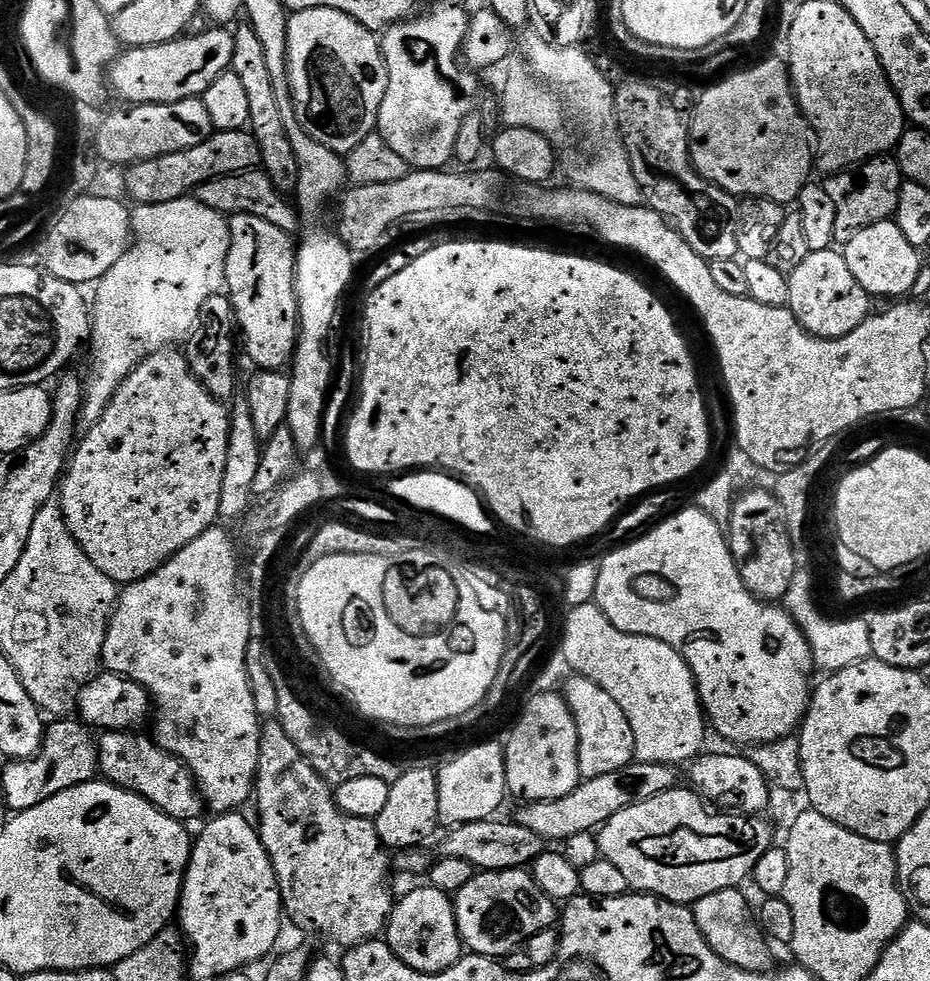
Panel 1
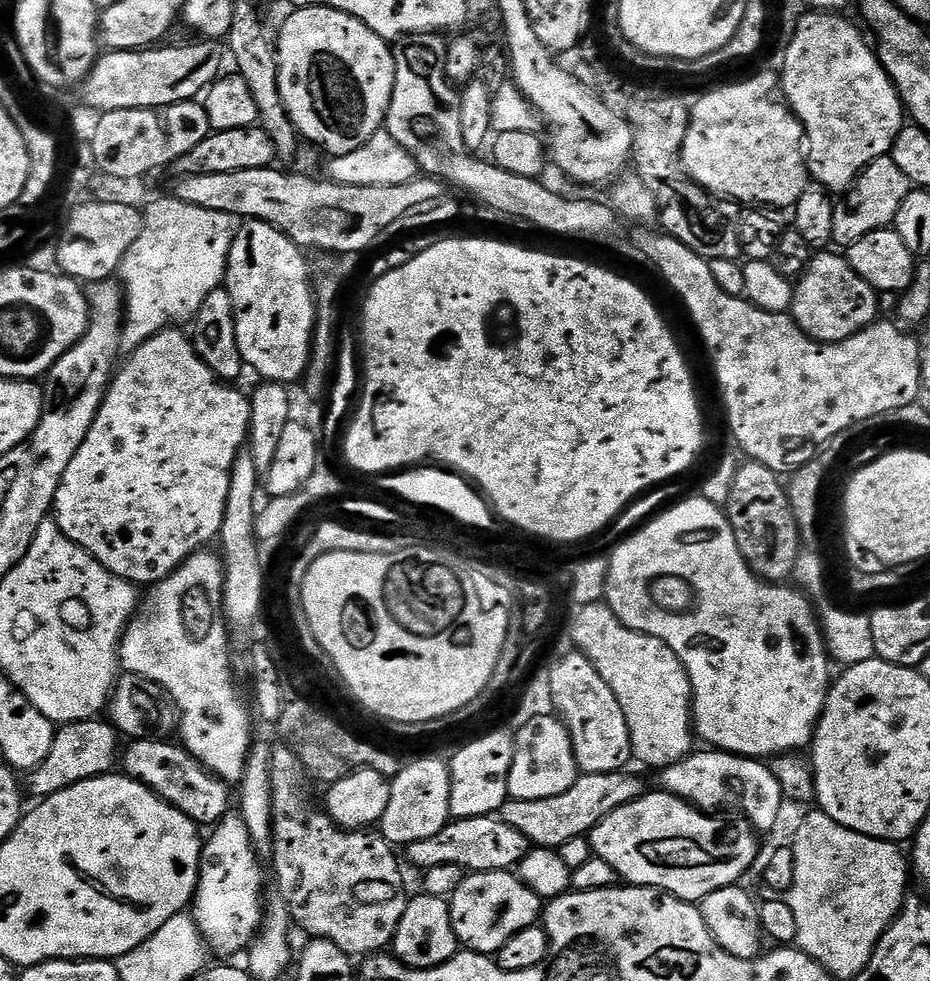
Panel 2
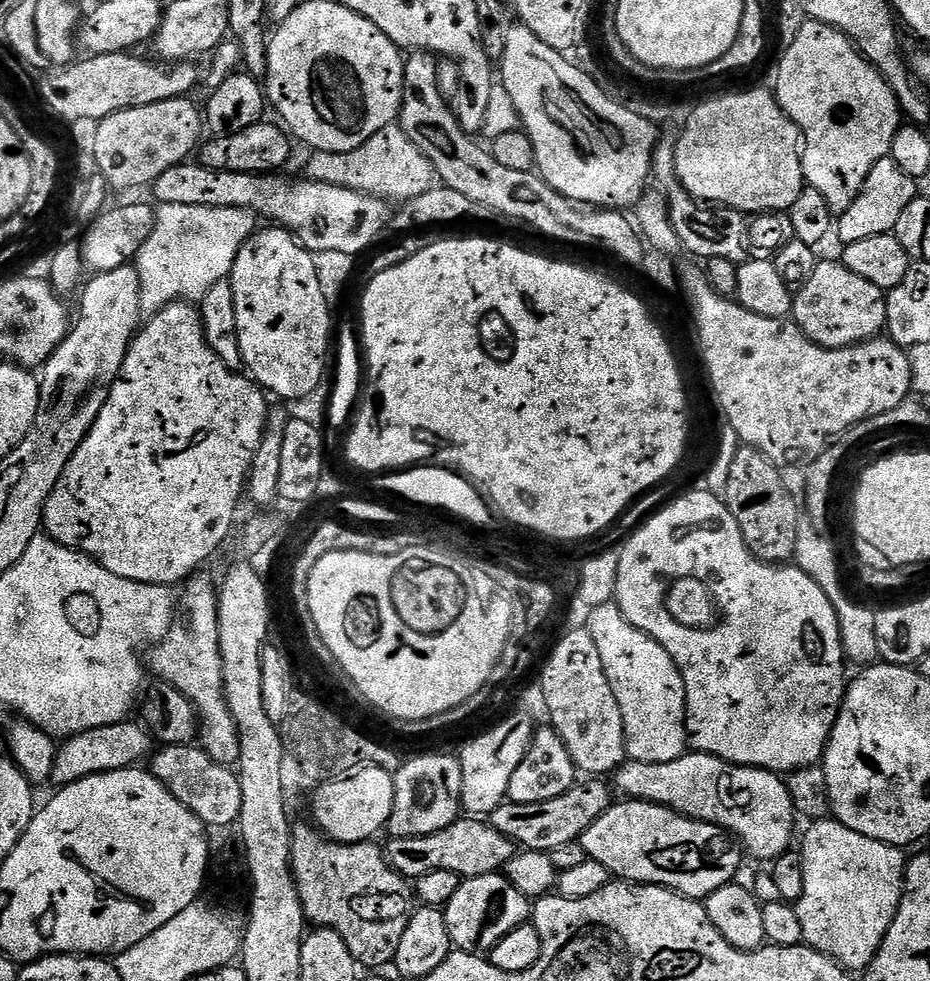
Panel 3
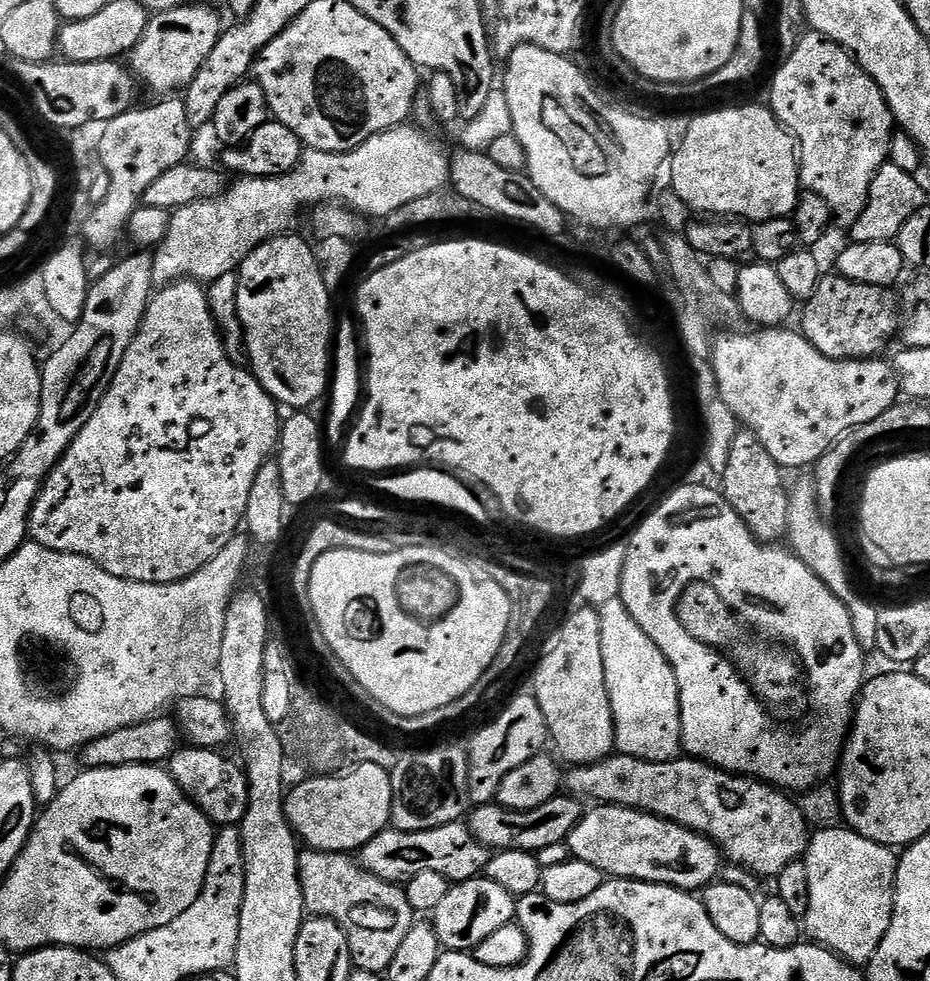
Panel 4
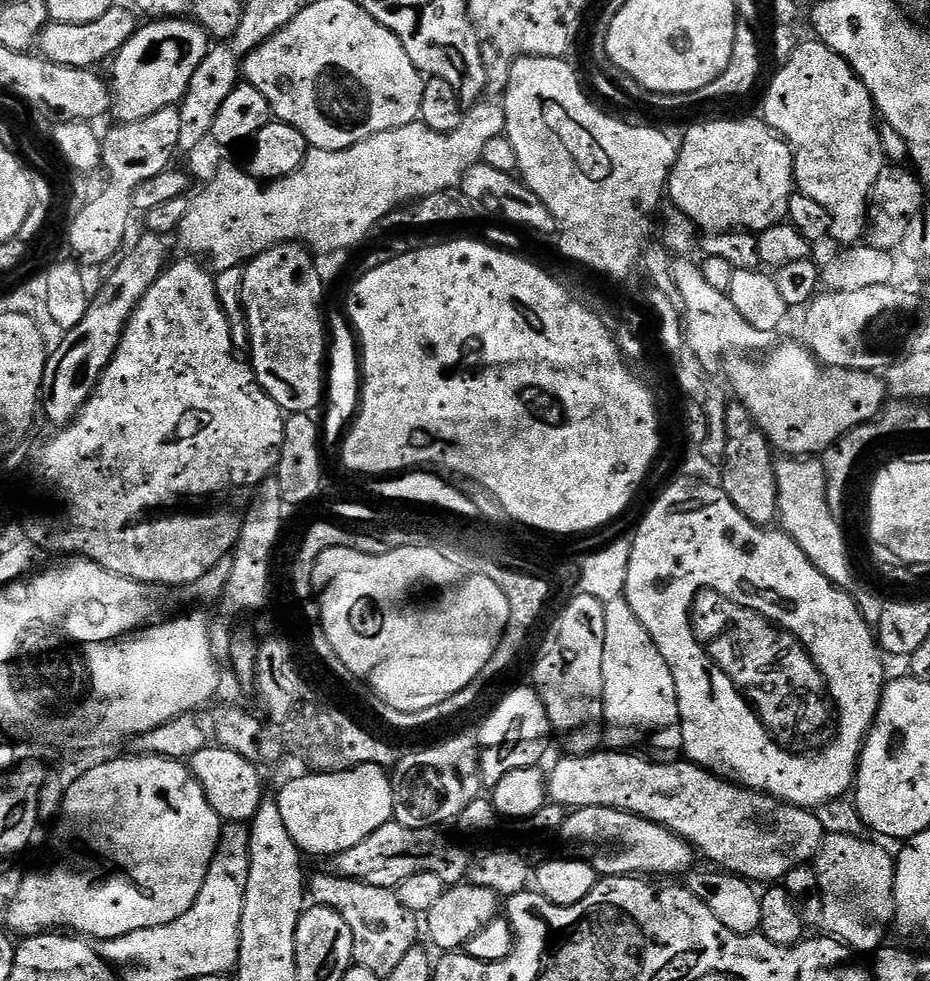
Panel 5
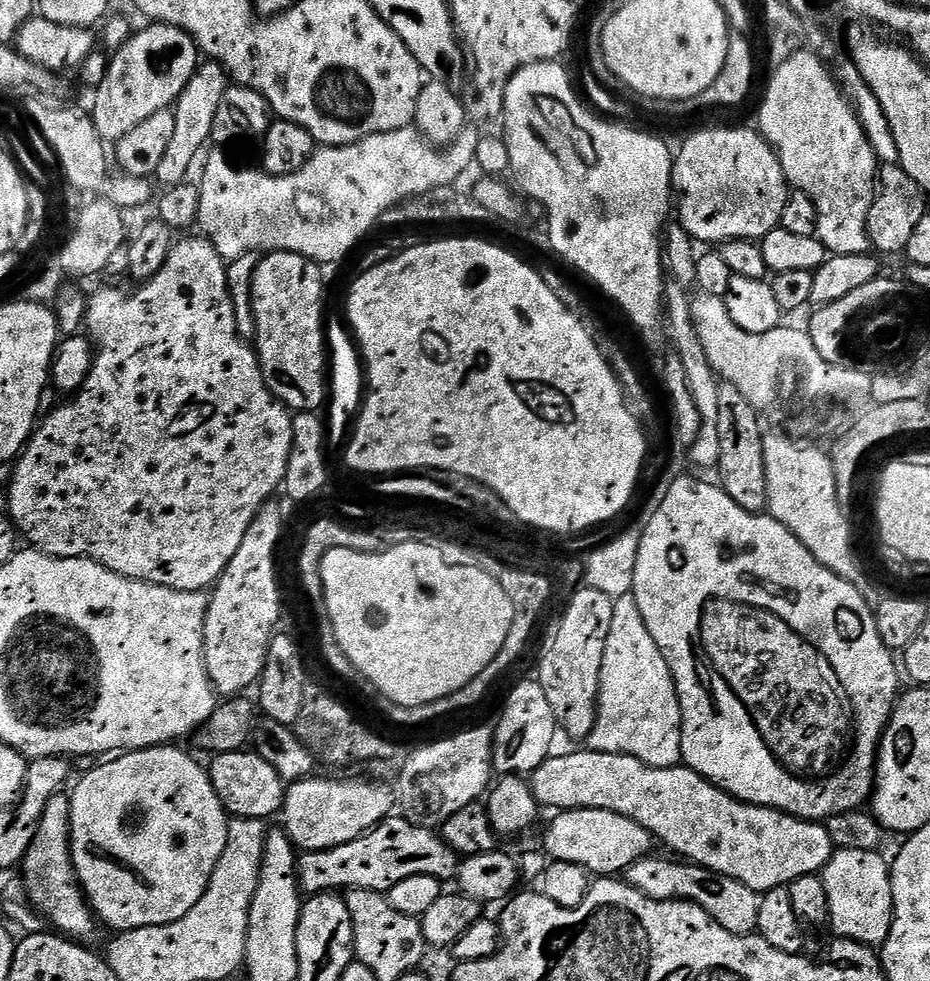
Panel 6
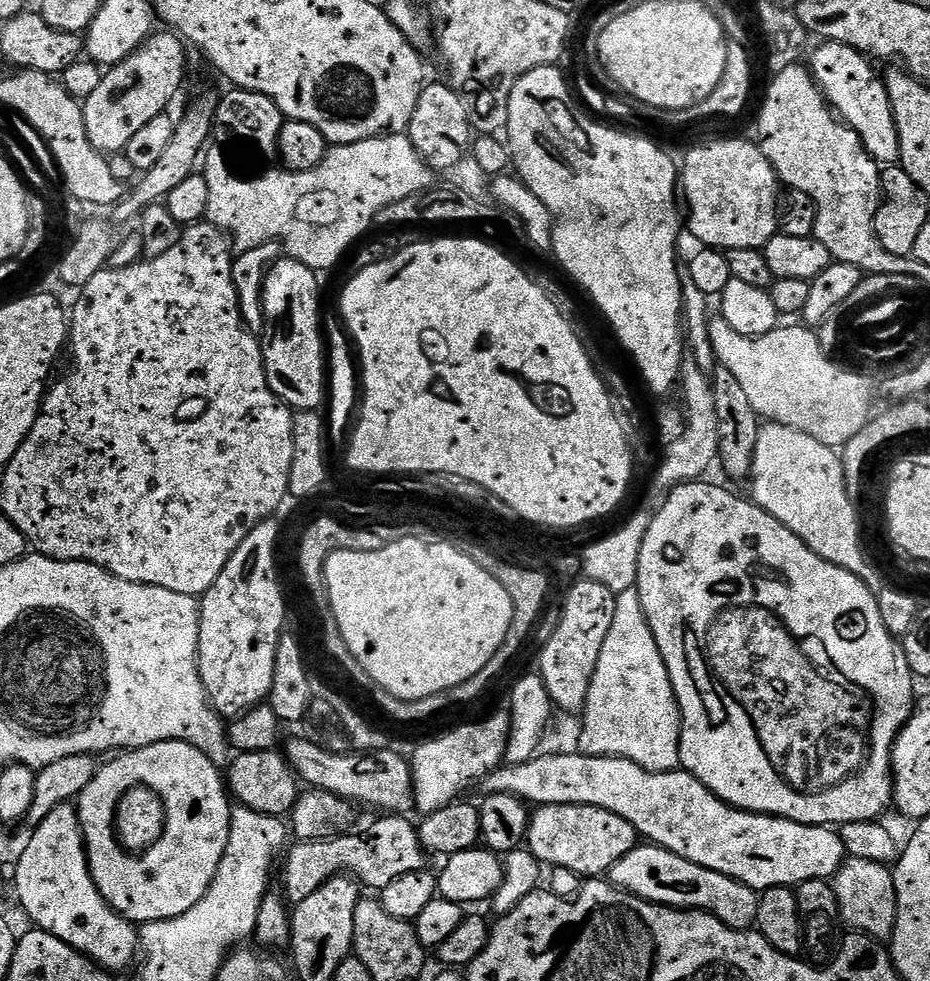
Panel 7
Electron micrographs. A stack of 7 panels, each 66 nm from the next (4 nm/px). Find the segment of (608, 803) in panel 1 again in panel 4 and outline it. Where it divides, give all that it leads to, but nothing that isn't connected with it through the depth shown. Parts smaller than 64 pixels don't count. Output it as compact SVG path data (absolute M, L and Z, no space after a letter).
M561 794L534 806L534 810L510 810L495 802L477 804L467 813L468 829L490 850L522 850L523 852L541 852L546 846L558 846L567 841L569 834L578 826L584 816L585 805L571 794Z

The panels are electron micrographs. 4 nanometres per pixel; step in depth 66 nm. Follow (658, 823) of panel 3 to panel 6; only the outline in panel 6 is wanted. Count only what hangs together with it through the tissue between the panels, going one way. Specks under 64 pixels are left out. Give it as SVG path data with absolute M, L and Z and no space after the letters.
M574 808L561 811L552 820L548 833L544 836L542 848L552 860L574 862L590 874L600 878L612 878L624 874L631 864L636 864L654 845L652 833L641 824L614 814L610 810Z

